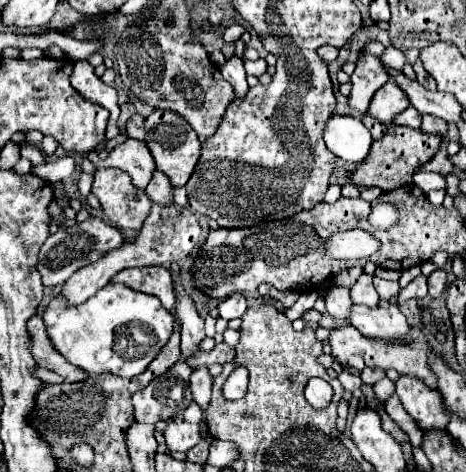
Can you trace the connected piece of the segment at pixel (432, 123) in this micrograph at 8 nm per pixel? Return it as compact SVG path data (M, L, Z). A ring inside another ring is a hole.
M424 115L422 117L422 131L424 133L436 133L436 135L446 135L448 133L448 123L444 123L440 117L430 117Z

